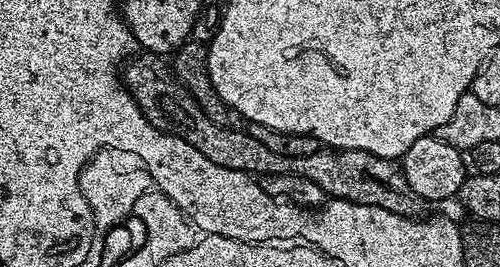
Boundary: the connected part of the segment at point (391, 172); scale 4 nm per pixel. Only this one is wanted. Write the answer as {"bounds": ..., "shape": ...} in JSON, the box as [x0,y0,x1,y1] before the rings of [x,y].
{"bounds":[124,52,428,219],"shape":[[[139,52],[129,58],[124,65],[124,84],[126,90],[136,99],[140,111],[157,129],[175,137],[183,137],[204,159],[220,163],[220,167],[244,171],[251,175],[268,173],[295,173],[304,179],[312,179],[331,198],[339,201],[351,201],[357,205],[375,205],[384,207],[396,215],[415,219],[421,218],[428,208],[428,202],[412,191],[408,179],[402,174],[401,164],[388,157],[377,157],[368,151],[320,147],[316,155],[289,157],[276,155],[276,151],[264,147],[260,139],[252,139],[245,128],[217,126],[208,119],[193,95],[182,85],[174,73],[171,62],[165,56]]]}

